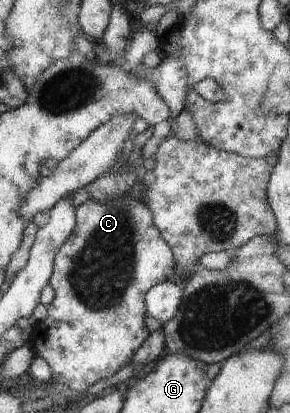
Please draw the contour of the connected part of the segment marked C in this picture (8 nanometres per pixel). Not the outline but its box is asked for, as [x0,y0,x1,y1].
[29,189,175,395]

